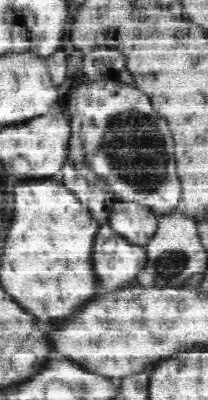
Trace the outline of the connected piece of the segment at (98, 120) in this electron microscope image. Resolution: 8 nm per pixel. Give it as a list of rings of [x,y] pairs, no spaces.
[[[114,80],[82,84],[70,98],[68,106],[72,114],[74,134],[78,132],[75,139],[79,137],[85,142],[89,165],[98,174],[103,174],[107,178],[109,188],[117,192],[120,201],[132,200],[145,203],[146,206],[152,206],[158,215],[168,214],[179,208],[181,188],[174,170],[176,163],[172,135],[166,126],[166,121],[154,113],[150,100],[138,88],[132,88],[122,82],[114,82]]]

